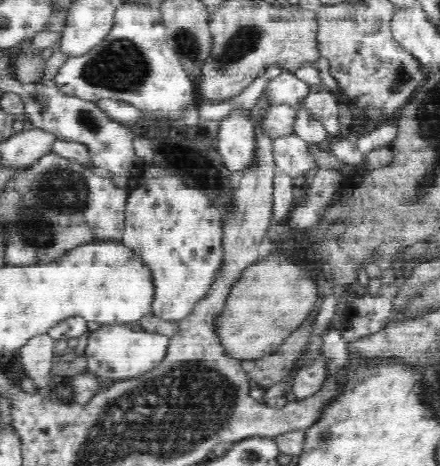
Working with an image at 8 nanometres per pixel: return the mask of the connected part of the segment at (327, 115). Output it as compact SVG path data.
M311 92L310 96L302 103L303 107L309 109L311 115L323 122L330 138L337 138L344 131L344 127L339 122L337 100L337 96L330 92Z

